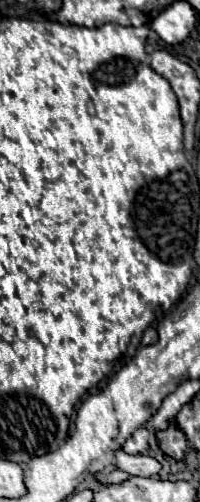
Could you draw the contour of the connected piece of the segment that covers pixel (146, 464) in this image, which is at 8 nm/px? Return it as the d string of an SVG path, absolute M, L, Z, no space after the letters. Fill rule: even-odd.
M117 451L117 467L121 471L127 471L129 475L139 475L139 477L153 477L161 473L161 463L151 457L151 455L127 455L125 451Z

